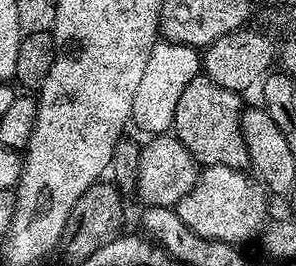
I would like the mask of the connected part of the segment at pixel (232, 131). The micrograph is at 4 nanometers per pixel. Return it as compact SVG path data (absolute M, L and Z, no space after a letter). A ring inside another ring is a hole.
M199 76L192 79L176 103L173 137L178 138L180 144L184 144L184 148L188 148L188 152L203 167L249 167L250 157L242 135L242 98L239 91L220 88L220 84L211 78Z

